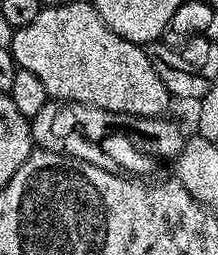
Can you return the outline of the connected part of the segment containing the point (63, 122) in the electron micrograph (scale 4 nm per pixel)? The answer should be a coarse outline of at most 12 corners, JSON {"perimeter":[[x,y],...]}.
{"perimeter":[[49,101],[29,122],[38,150],[150,176],[185,134],[146,119]]}

